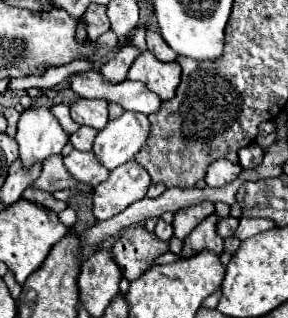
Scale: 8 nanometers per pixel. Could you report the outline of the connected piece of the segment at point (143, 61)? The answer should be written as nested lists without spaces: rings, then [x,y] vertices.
[[[144,50],[128,70],[128,80],[138,80],[162,100],[170,100],[176,94],[180,82],[180,66],[178,62],[164,64],[156,60],[148,50]]]

